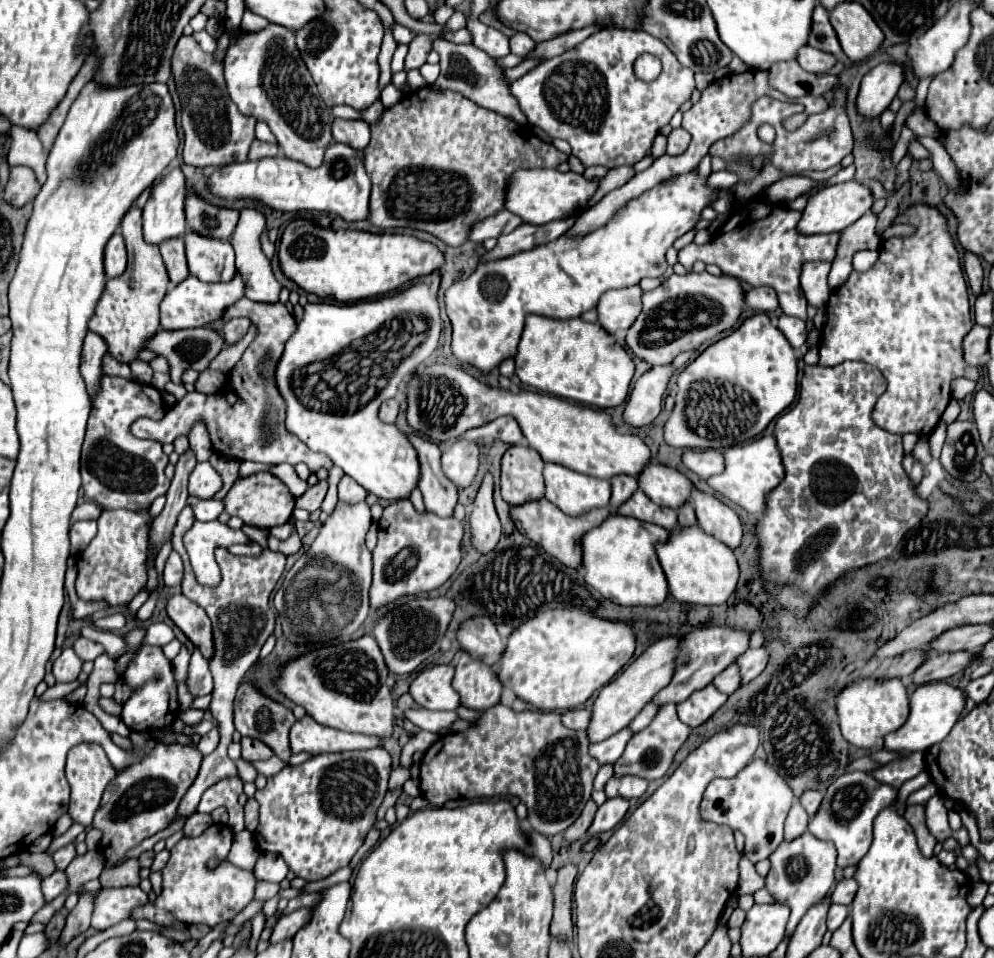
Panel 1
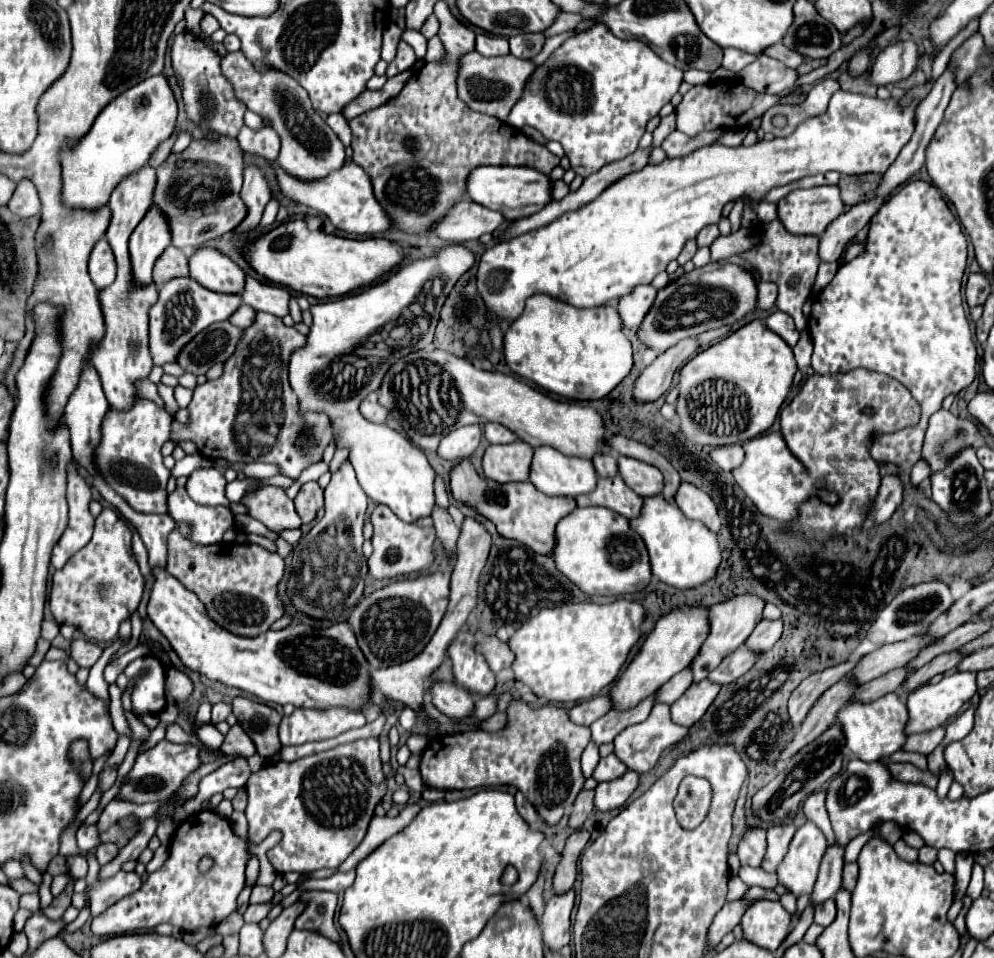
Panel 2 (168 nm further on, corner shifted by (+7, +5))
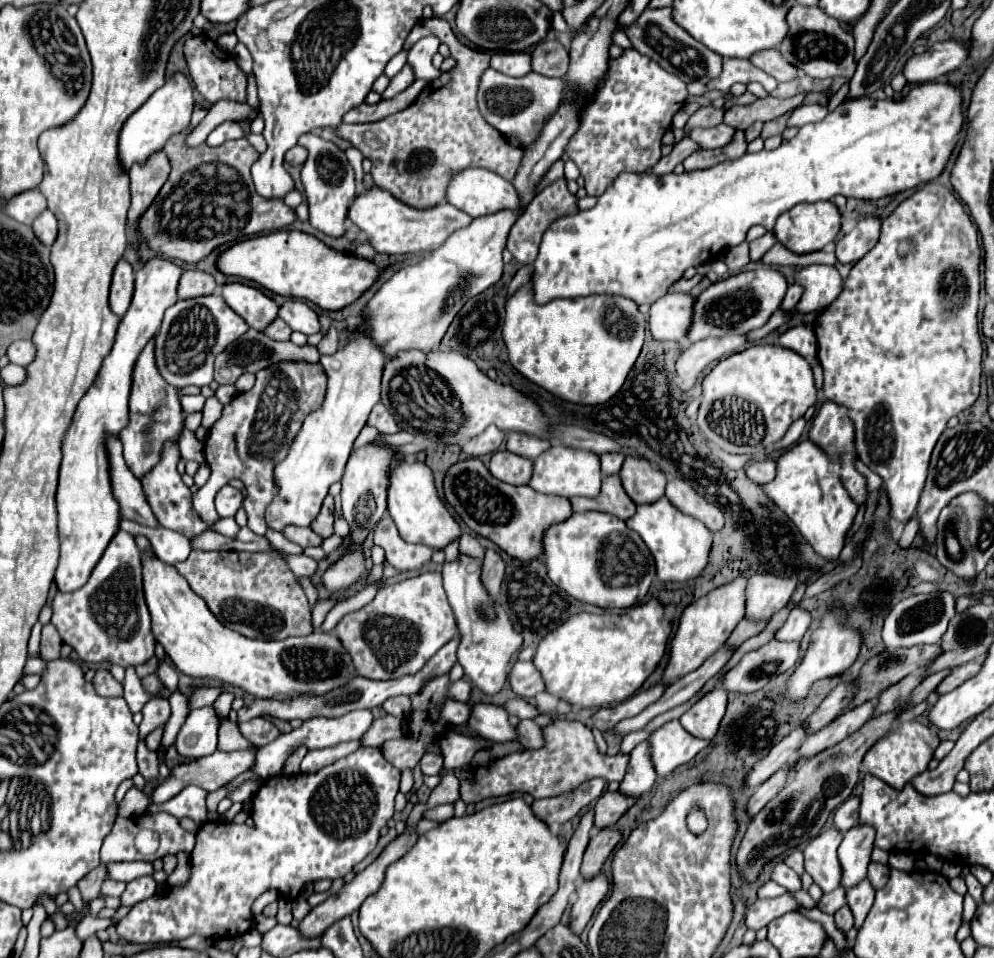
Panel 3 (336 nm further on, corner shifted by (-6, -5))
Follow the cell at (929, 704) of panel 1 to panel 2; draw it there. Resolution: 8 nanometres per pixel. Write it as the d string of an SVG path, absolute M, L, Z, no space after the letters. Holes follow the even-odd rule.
M975 673L945 675L939 683L925 683L921 687L917 687L915 691L909 693L909 721L905 725L905 735L933 731L933 729L945 725L945 721L949 717L953 717L961 709L961 705L975 695L975 691L977 691Z

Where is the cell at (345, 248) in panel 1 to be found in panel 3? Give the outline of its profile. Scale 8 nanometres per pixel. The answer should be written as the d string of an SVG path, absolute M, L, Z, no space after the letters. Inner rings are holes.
M288 229L234 243L224 253L220 253L216 267L228 277L254 281L276 295L304 299L324 311L336 311L356 301L378 279L380 273L380 269L366 259L344 255L326 247L322 241L308 233Z

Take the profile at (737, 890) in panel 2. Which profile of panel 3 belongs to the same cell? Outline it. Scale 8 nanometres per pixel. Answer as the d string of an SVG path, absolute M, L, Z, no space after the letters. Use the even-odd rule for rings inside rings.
M768 881L760 887L758 897L778 897L778 895L784 895L784 893L786 893L786 889L780 887L776 881Z

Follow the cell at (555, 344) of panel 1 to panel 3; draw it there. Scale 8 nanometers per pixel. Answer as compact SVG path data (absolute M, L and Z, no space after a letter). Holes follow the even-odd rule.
M532 283L522 285L506 299L506 319L502 339L508 349L508 359L516 371L544 387L546 391L584 405L600 405L618 393L632 365L636 363L644 343L646 321L632 299L620 295L588 295L580 299L552 299L544 305L534 303Z

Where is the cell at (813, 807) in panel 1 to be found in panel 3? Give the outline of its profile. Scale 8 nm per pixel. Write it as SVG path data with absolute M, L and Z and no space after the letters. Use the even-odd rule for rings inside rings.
M852 795L834 811L834 825L838 831L846 833L850 827L858 823L858 807L860 807L860 795Z

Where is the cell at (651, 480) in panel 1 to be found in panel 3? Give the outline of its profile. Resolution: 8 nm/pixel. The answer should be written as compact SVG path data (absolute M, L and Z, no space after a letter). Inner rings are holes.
M628 455L618 475L624 491L636 505L648 501L652 503L654 499L660 499L664 495L666 475L644 457Z

